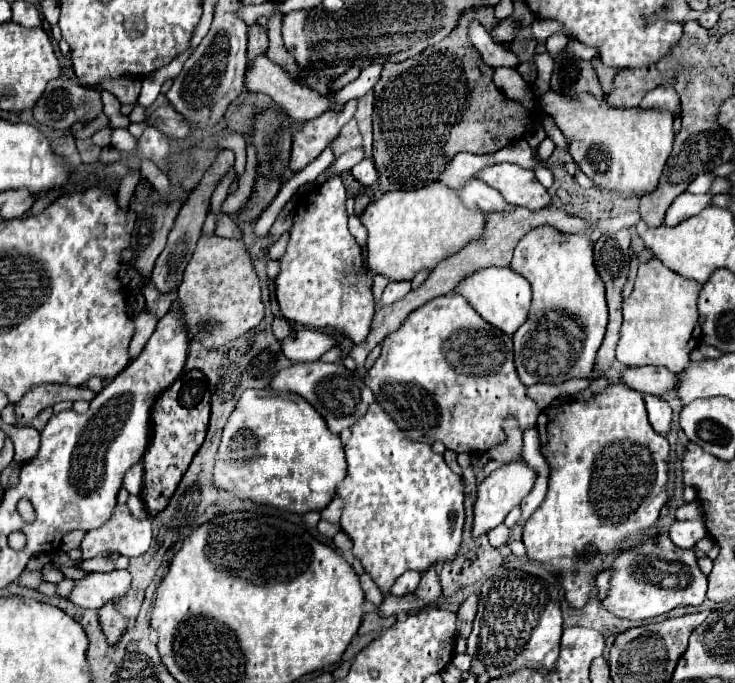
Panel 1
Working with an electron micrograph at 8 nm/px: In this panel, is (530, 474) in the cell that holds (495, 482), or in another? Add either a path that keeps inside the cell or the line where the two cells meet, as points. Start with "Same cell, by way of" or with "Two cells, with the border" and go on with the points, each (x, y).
Same cell, by way of (512, 482)

